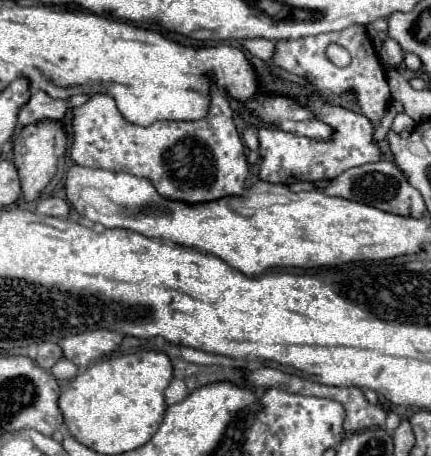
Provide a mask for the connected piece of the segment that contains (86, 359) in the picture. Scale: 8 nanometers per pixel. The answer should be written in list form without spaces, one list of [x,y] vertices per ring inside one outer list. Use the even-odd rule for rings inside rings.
[[[107,329],[85,331],[79,335],[65,337],[59,345],[63,349],[65,359],[77,363],[79,367],[87,367],[91,361],[111,353],[121,343],[121,335],[111,333]]]

